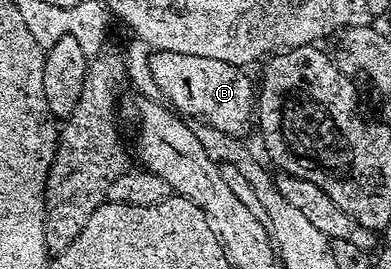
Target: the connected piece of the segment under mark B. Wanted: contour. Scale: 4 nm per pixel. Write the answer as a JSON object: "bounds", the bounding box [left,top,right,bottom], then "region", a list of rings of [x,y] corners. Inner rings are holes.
{"bounds":[150,51,257,137],"region":[[[156,51],[150,61],[152,74],[155,76],[159,93],[165,97],[166,103],[176,113],[184,117],[200,116],[200,121],[206,122],[212,128],[223,131],[227,135],[246,137],[247,127],[252,127],[253,113],[257,108],[257,90],[246,75],[244,69],[235,68],[228,62],[217,62],[217,58],[201,58],[196,55],[177,54],[176,52]]]}

